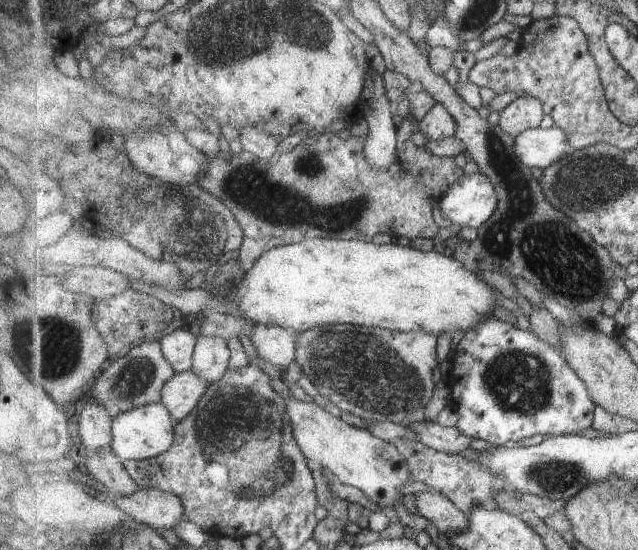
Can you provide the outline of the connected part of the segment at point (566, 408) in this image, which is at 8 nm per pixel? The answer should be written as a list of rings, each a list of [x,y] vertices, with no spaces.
[[[494,316],[481,321],[458,343],[451,356],[452,369],[445,377],[453,391],[453,408],[458,414],[455,427],[461,433],[475,439],[484,439],[494,446],[507,441],[521,441],[534,435],[546,438],[560,435],[574,435],[594,424],[597,404],[589,393],[588,384],[564,354],[545,343],[533,331],[522,331],[515,324],[505,323]]]

